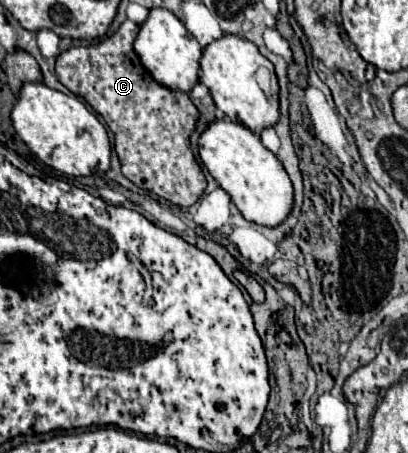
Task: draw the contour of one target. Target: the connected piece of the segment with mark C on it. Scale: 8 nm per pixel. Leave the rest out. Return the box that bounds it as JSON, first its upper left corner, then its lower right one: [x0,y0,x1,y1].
[55,20,207,206]

